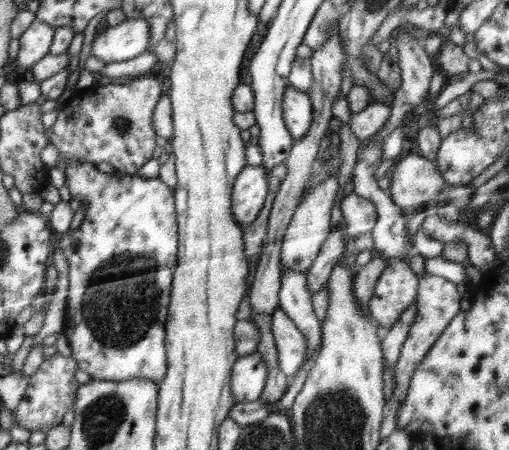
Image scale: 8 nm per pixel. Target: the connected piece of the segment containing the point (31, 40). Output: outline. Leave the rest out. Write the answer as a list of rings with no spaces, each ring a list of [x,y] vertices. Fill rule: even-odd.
[[[35,21],[19,38],[19,52],[16,62],[19,66],[32,67],[49,54],[54,39],[54,27]]]

